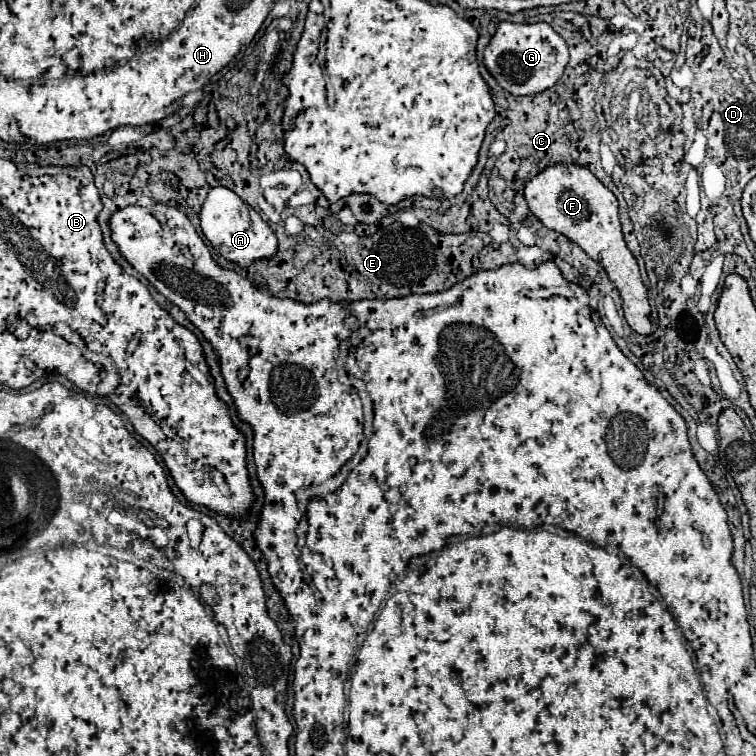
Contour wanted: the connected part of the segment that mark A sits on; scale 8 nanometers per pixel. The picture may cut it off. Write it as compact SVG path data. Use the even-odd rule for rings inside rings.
M213 187L201 207L201 231L209 243L229 261L245 267L257 259L271 257L277 251L277 237L261 215L227 187ZM245 209L245 211L243 211Z

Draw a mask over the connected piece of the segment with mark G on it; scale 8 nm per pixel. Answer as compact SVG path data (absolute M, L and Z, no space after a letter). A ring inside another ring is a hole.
M501 21L491 37L483 63L493 79L511 95L537 95L557 83L569 61L567 43L549 23L511 23Z

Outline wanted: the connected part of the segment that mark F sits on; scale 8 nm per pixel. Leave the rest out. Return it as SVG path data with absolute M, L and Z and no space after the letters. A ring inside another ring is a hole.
M559 163L557 167L547 167L539 175L535 175L525 185L525 199L531 213L547 227L557 233L563 233L573 243L577 243L591 259L599 261L609 279L621 293L625 319L633 331L639 335L651 335L655 325L649 319L649 299L647 289L641 281L639 265L633 253L627 249L621 223L619 223L619 205L617 197L587 169L581 165L565 165Z

